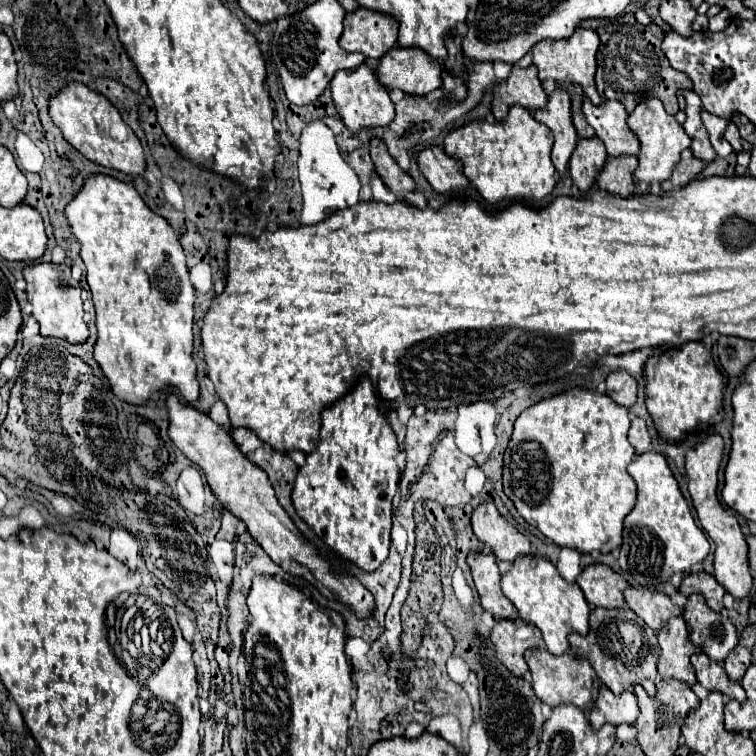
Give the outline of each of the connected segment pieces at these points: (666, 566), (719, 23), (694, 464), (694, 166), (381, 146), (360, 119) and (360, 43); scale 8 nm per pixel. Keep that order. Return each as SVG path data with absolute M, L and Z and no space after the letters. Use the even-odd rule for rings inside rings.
M644 452L628 466L630 476L638 486L638 502L624 520L624 542L620 550L620 568L630 574L628 584L634 588L656 590L676 572L688 572L694 564L704 562L710 552L710 542L696 526L690 506L686 504L668 462L658 452Z
M725 10L709 19L709 32L719 32L728 26L728 17L725 17Z
M718 434L708 436L694 450L690 450L686 454L688 490L690 490L692 504L696 508L700 526L704 528L704 532L716 544L716 552L714 552L714 578L726 588L728 594L732 594L736 600L742 600L752 590L752 576L750 576L750 564L748 564L748 544L744 540L744 534L740 530L740 524L738 524L736 516L726 512L726 508L720 504L720 500L716 496L718 470L720 470L722 456L724 456L724 440Z
M690 150L682 152L680 162L676 164L676 170L672 172L672 176L668 180L664 180L660 186L664 192L670 192L672 188L682 188L684 184L688 184L692 178L696 178L704 168L704 162L694 158Z
M372 138L372 142L370 142L370 156L374 160L378 176L396 194L396 198L404 202L408 198L408 194L416 190L414 180L396 164L396 160L388 154L386 144L380 138Z
M366 64L354 70L336 72L330 82L330 90L332 90L332 100L338 110L338 116L342 118L342 122L352 134L358 134L362 128L388 126L394 120L394 104L388 96L388 90L384 90L378 84L374 70L370 70Z
M358 8L344 16L344 32L340 36L340 46L348 52L360 52L368 58L382 58L398 38L398 24L394 18Z

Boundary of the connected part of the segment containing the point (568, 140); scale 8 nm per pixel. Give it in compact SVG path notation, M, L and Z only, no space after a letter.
M556 88L550 94L548 106L534 112L534 118L542 124L546 124L554 134L554 146L552 146L552 162L560 176L568 172L568 160L578 144L576 128L572 122L572 110L570 110L570 96L566 90Z

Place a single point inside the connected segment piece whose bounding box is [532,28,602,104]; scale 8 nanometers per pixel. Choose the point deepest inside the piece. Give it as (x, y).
(574, 58)

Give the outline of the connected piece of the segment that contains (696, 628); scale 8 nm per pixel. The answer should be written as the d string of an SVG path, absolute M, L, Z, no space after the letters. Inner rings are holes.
M692 594L688 598L682 618L688 626L692 644L696 644L714 662L724 662L724 658L738 644L734 624L720 612L710 610L702 594Z

